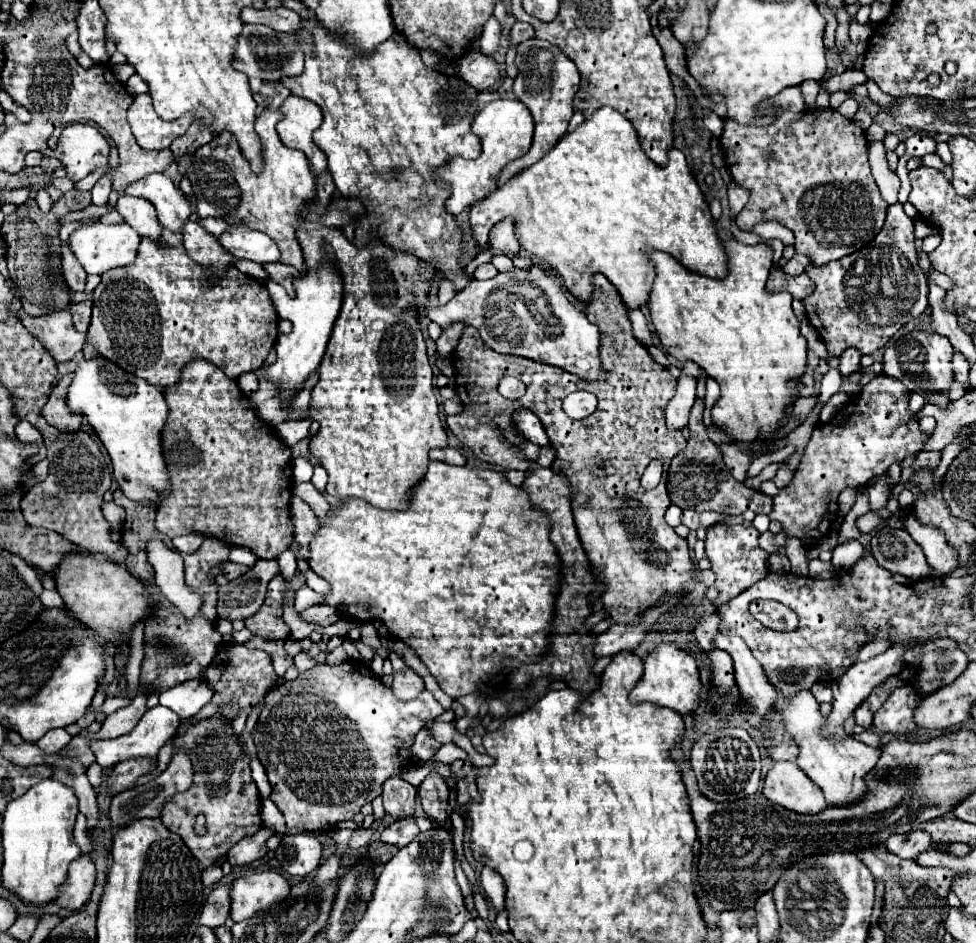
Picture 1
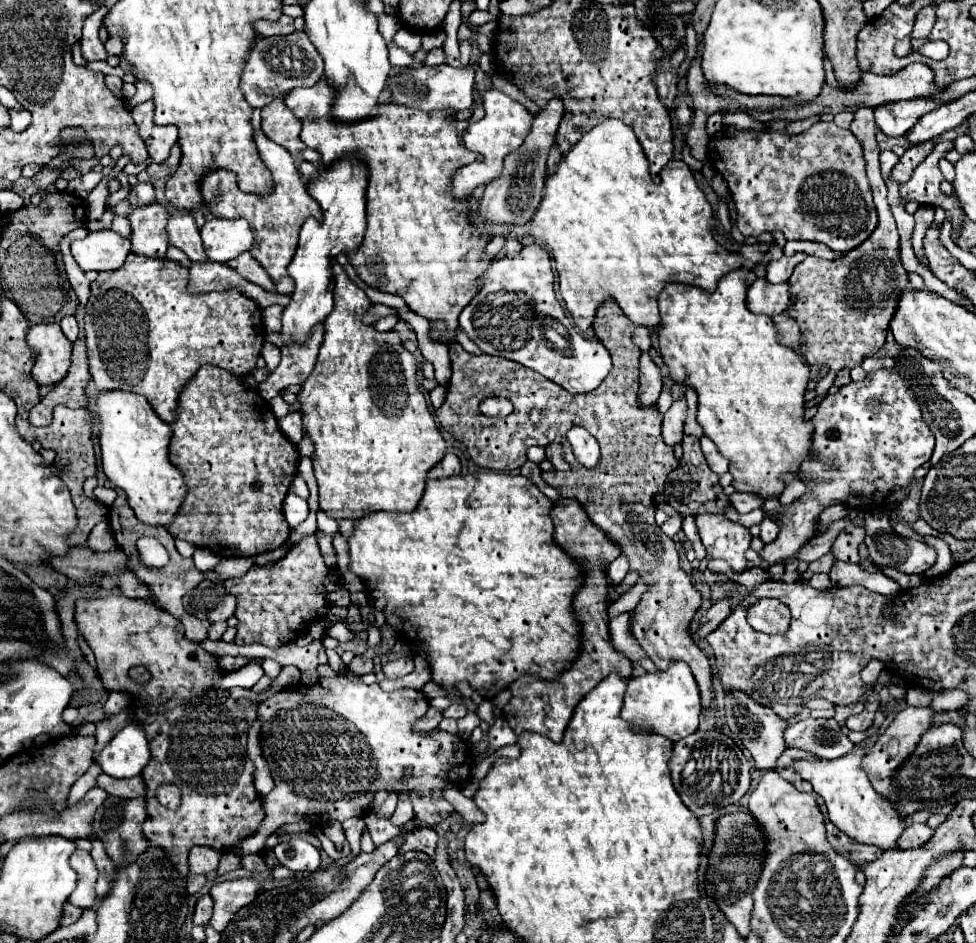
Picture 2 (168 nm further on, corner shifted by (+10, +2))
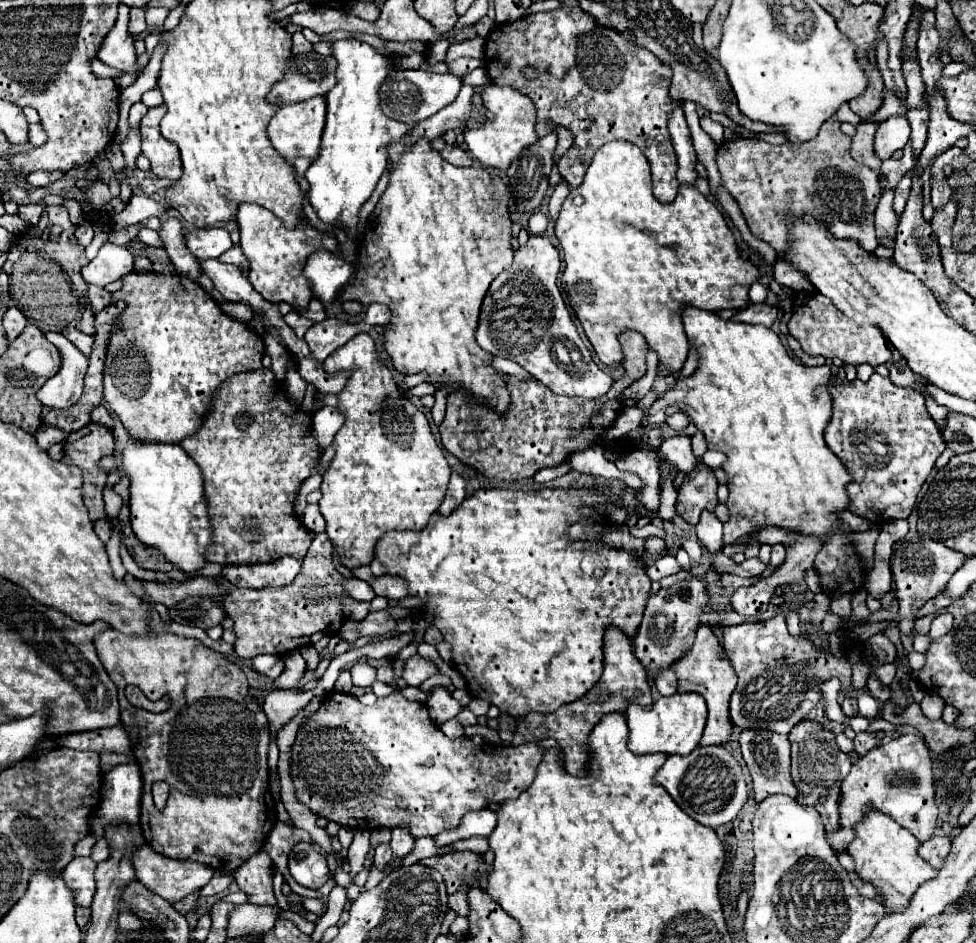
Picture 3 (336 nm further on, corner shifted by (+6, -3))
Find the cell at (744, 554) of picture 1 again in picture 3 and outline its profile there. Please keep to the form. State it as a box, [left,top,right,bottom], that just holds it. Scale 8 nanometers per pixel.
[696,511,722,553]

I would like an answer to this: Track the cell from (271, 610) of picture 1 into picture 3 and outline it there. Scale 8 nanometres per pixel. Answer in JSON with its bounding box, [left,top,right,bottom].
[224,533,346,659]

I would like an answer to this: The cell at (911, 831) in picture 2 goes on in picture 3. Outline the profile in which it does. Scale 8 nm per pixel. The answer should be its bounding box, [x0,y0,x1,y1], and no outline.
[920,837,950,869]

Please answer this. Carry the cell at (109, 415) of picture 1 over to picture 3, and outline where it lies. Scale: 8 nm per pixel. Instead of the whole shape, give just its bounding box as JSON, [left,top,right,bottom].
[120,443,212,577]

